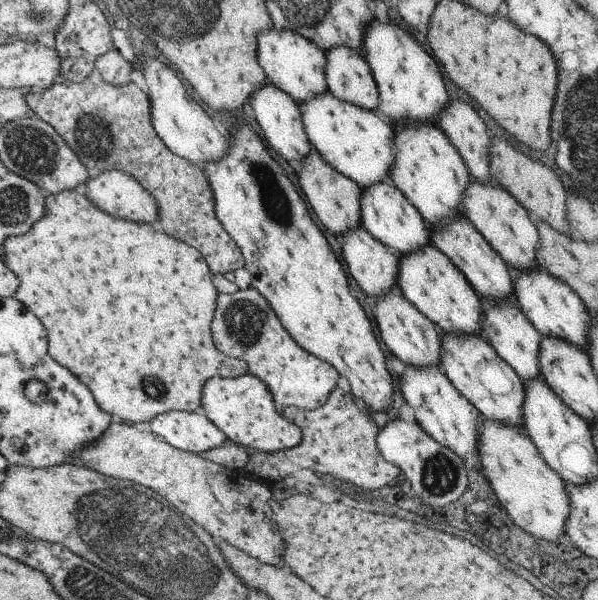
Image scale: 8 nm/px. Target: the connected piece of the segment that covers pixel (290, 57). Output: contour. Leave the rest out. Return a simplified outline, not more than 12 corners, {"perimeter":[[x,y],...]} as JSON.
{"perimeter":[[257,33],[266,79],[296,104],[327,91],[325,52],[299,33]]}

